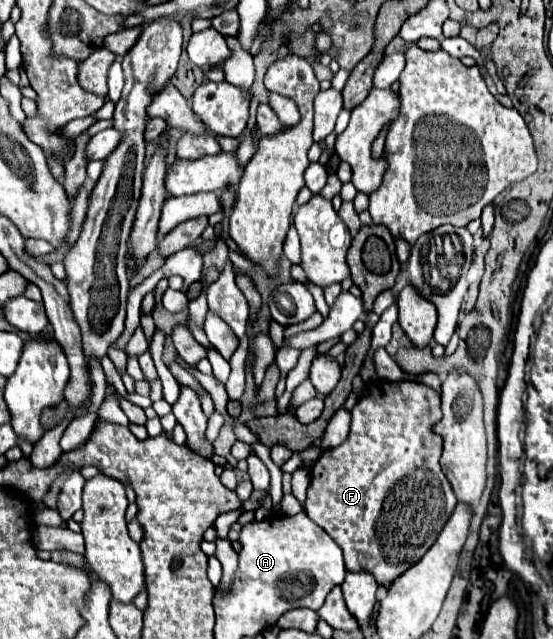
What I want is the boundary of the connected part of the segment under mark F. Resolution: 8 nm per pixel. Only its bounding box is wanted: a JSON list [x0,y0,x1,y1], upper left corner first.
[305,381,457,587]

